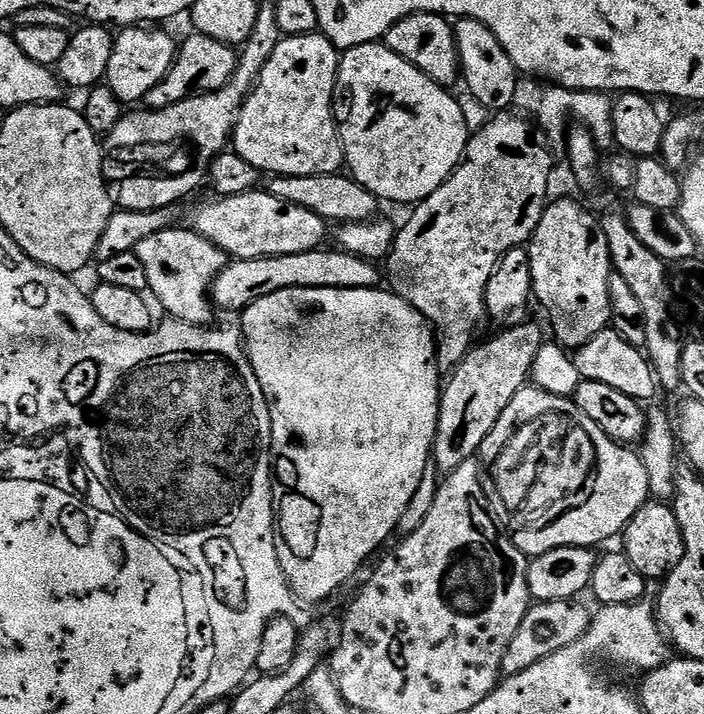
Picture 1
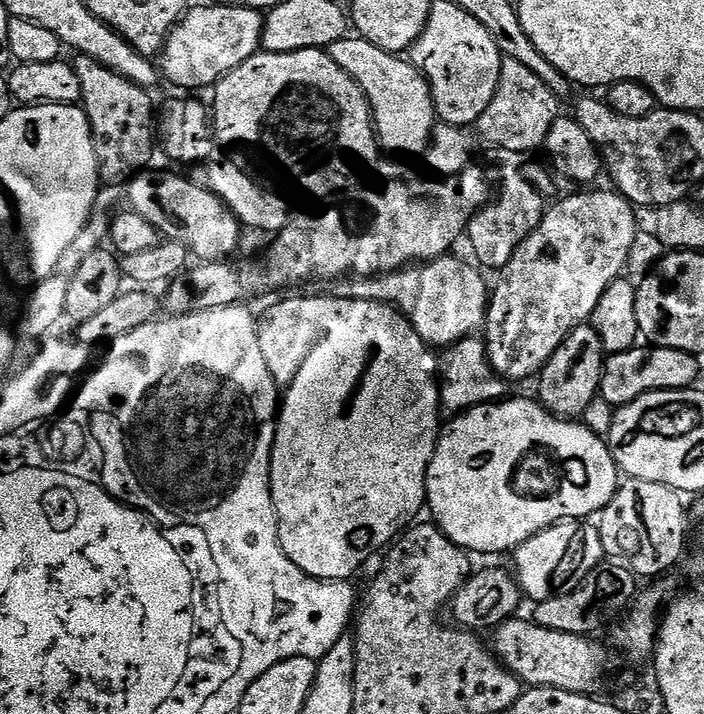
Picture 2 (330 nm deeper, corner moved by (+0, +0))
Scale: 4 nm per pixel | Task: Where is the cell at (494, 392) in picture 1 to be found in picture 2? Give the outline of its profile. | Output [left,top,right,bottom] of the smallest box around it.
[482,190,638,382]

